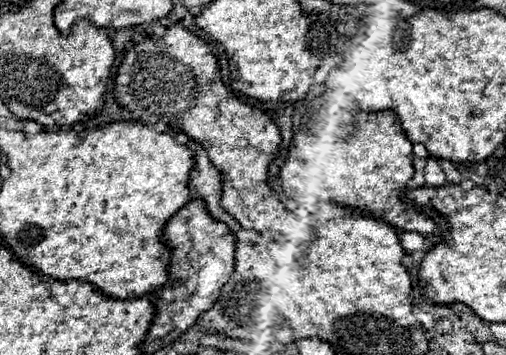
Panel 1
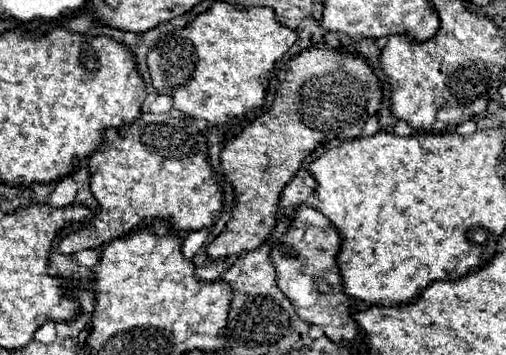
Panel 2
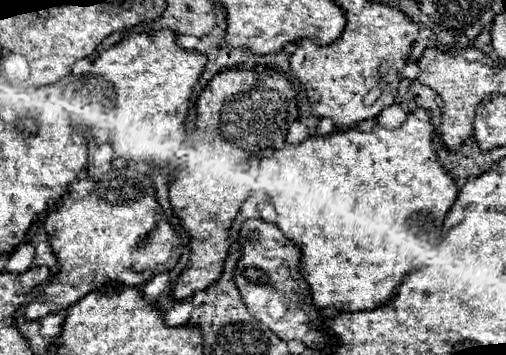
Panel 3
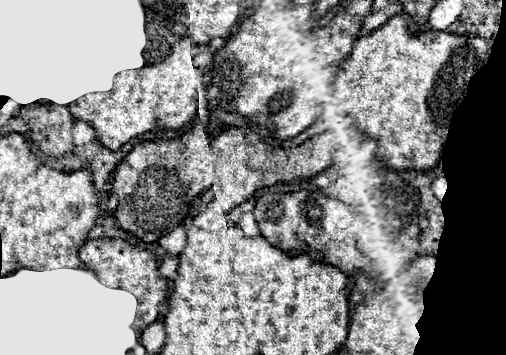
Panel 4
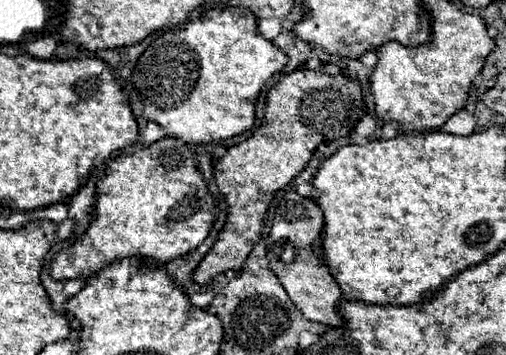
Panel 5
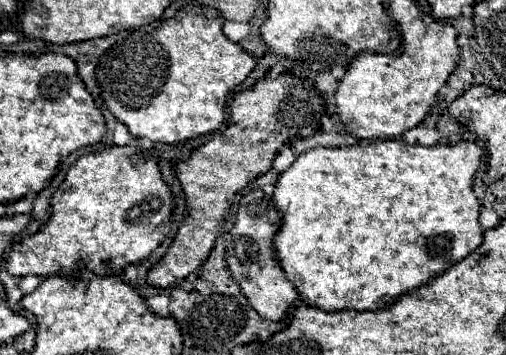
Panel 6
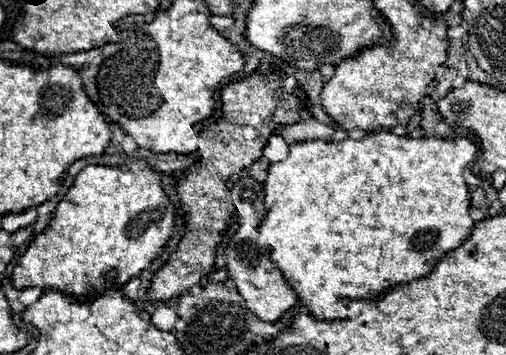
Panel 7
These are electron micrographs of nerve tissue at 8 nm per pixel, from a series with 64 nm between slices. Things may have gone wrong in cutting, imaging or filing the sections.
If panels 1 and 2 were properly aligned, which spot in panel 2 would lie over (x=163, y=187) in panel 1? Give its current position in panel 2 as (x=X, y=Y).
(x=346, y=196)

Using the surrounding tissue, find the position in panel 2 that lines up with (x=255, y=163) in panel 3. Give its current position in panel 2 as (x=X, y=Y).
(x=323, y=148)

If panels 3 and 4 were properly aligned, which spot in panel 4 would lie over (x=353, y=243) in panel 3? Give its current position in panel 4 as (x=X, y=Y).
(x=281, y=316)

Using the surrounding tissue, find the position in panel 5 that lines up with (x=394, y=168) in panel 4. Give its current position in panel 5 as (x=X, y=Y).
(x=224, y=321)

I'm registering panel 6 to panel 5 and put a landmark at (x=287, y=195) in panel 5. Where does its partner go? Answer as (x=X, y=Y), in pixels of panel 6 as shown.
(x=254, y=196)

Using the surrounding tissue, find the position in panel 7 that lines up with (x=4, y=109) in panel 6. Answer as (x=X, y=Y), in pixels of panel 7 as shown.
(x=11, y=118)

